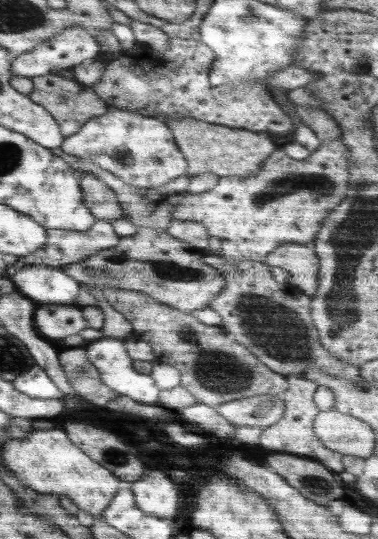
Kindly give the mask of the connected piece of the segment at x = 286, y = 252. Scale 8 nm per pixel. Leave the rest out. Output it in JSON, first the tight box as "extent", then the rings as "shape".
{"extent":[264,243,320,295],"shape":[[[287,243],[273,249],[264,261],[292,275],[292,285],[311,295],[317,290],[320,262],[311,244]]]}

